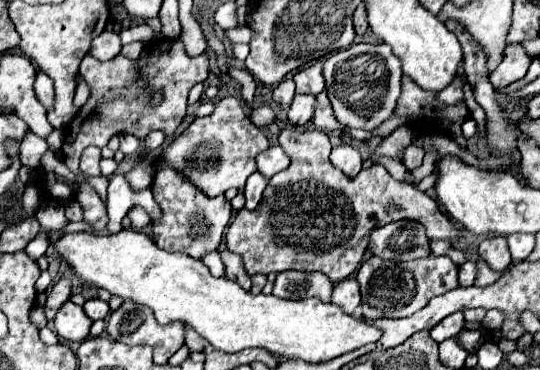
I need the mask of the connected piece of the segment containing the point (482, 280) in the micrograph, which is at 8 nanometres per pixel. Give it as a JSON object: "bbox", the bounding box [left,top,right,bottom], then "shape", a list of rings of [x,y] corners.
{"bbox":[475,260,514,286],"shape":[[[479,260],[479,262],[477,262],[477,280],[475,280],[475,284],[477,284],[477,286],[489,286],[489,284],[493,284],[493,282],[499,280],[514,263],[513,261],[506,270],[496,272],[495,270],[491,270],[486,262]]]}

